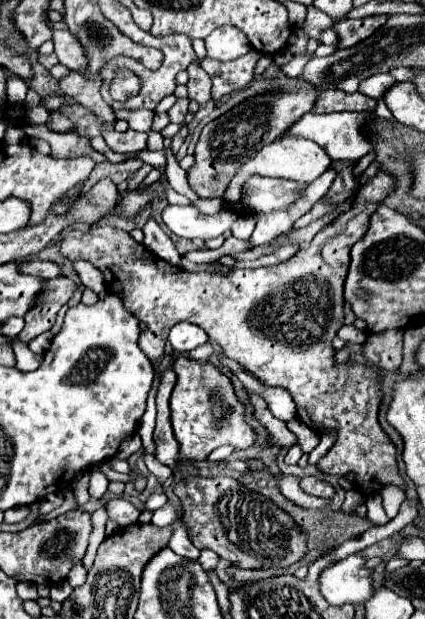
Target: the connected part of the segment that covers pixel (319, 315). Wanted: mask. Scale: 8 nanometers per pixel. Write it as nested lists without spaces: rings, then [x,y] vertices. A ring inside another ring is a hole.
[[[377,173],[357,195],[355,199],[355,205],[351,211],[339,215],[331,225],[327,225],[323,231],[319,231],[313,241],[309,245],[305,245],[303,249],[299,249],[289,261],[285,263],[279,263],[279,265],[273,265],[273,267],[259,267],[259,269],[231,269],[227,275],[223,273],[189,273],[181,267],[175,267],[175,265],[169,265],[167,261],[155,257],[153,253],[149,253],[141,243],[133,241],[131,235],[127,231],[121,231],[121,229],[115,229],[115,227],[109,227],[109,225],[101,225],[101,227],[93,227],[91,231],[69,231],[61,243],[61,255],[67,257],[69,261],[89,261],[93,263],[101,273],[103,273],[103,279],[105,279],[105,289],[109,293],[119,293],[121,295],[121,301],[125,305],[127,311],[131,311],[141,323],[147,325],[145,331],[141,331],[139,335],[139,347],[141,351],[151,359],[155,361],[163,349],[165,349],[165,341],[167,341],[167,333],[169,329],[175,325],[175,323],[181,323],[181,321],[189,321],[189,323],[195,323],[199,327],[205,329],[205,333],[209,333],[209,339],[213,339],[215,343],[221,345],[223,353],[229,357],[229,359],[235,359],[239,365],[243,365],[245,369],[249,369],[257,379],[261,379],[265,385],[269,387],[283,387],[289,391],[289,395],[293,397],[295,405],[297,405],[297,419],[301,423],[305,423],[309,429],[313,429],[317,435],[327,435],[327,433],[335,433],[337,439],[333,443],[333,447],[327,451],[327,455],[323,455],[317,463],[317,469],[321,473],[327,473],[327,475],[353,475],[355,477],[355,483],[357,483],[357,491],[363,495],[363,497],[373,497],[375,493],[379,493],[379,489],[383,489],[385,485],[395,485],[399,489],[405,491],[405,483],[399,475],[399,469],[397,469],[397,449],[395,445],[391,443],[391,439],[387,437],[387,433],[381,429],[379,425],[379,405],[381,405],[381,399],[383,399],[383,393],[381,393],[381,381],[379,381],[379,373],[377,369],[369,367],[369,365],[361,365],[361,363],[355,363],[355,361],[349,361],[349,363],[337,363],[335,361],[335,349],[333,349],[333,339],[339,331],[339,327],[343,325],[343,283],[345,283],[345,277],[347,277],[347,269],[349,269],[349,249],[365,235],[365,229],[369,225],[369,217],[371,213],[375,211],[375,207],[387,197],[387,193],[391,193],[393,189],[393,179],[387,175],[387,173]]]

